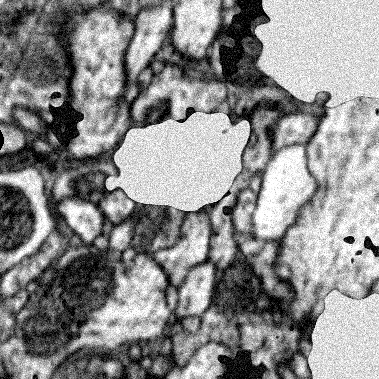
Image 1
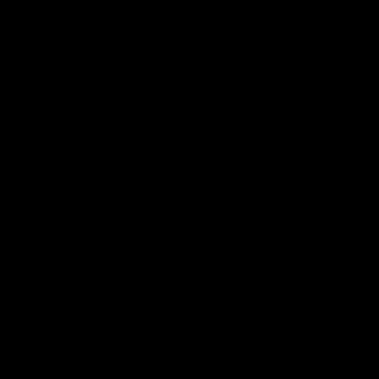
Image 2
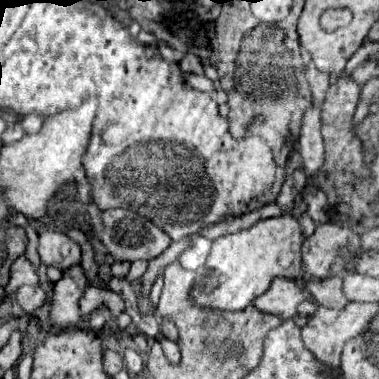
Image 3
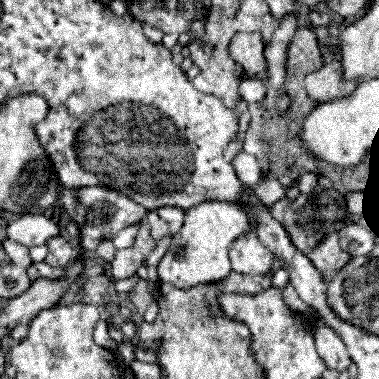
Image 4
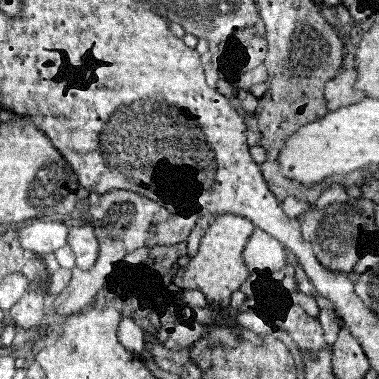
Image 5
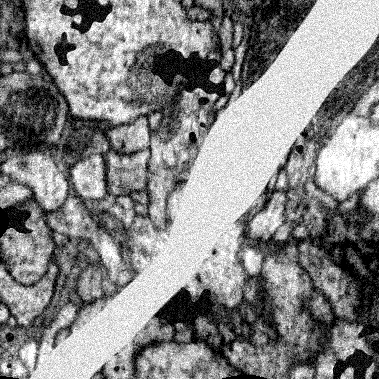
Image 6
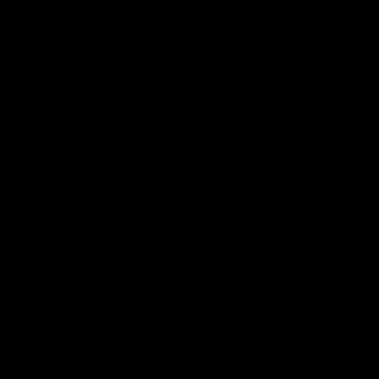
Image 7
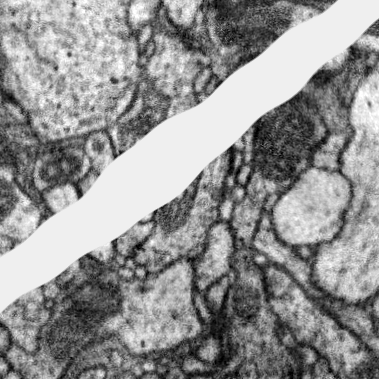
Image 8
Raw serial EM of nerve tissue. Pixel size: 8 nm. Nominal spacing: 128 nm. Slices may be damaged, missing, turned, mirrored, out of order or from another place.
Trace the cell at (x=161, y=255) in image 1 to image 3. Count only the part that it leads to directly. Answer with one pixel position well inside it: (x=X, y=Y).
(x=282, y=299)

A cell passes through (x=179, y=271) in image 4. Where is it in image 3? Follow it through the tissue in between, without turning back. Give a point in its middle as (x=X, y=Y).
(x=240, y=266)

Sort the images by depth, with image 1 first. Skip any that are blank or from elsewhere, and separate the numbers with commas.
1, 8, 6, 5, 4, 3

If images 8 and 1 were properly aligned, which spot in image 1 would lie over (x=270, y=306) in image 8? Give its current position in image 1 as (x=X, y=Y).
(x=258, y=292)

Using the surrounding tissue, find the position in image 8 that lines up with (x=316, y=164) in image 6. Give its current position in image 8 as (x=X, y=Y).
(x=284, y=203)

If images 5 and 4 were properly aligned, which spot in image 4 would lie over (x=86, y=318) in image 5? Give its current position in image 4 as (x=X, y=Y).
(x=62, y=318)

